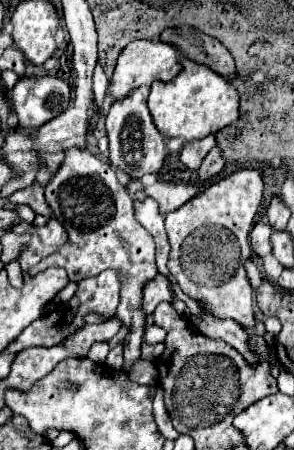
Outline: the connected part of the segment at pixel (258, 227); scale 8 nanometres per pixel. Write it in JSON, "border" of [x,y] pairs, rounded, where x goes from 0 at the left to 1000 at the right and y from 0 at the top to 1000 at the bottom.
{"border":[[[878,491],[850,513],[850,544],[878,571],[898,571],[918,562],[918,518],[925,518],[925,504],[905,491]]]}

